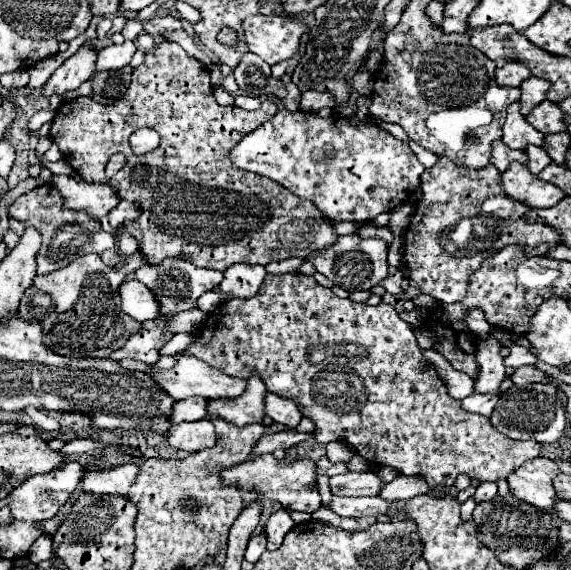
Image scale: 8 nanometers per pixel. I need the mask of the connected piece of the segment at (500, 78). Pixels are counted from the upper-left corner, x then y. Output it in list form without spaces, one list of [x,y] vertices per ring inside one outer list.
[[[511,61],[511,63],[505,63],[501,69],[495,71],[495,77],[497,77],[497,83],[501,87],[521,87],[521,83],[531,75],[531,71],[517,63],[517,61]]]

